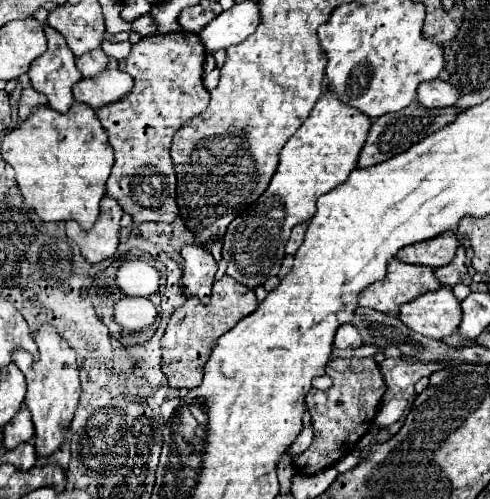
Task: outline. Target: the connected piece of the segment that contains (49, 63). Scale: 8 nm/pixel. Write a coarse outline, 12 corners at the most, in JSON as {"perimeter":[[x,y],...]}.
{"perimeter":[[44,27],[48,49],[32,63],[32,87],[68,113],[82,79],[64,37]]}

